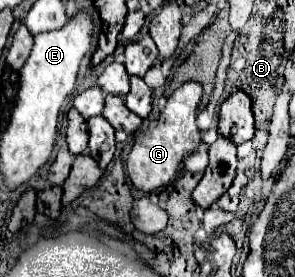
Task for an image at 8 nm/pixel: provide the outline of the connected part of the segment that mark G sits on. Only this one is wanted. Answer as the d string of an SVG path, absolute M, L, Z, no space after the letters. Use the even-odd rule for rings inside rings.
M186 82L180 88L174 90L174 94L168 98L166 102L166 110L164 114L160 114L160 126L156 126L154 130L146 132L130 150L128 154L128 176L132 180L132 184L142 190L142 192L152 192L160 186L166 186L180 162L198 148L200 144L200 130L196 126L196 112L198 112L198 104L202 98L202 86L198 82Z

